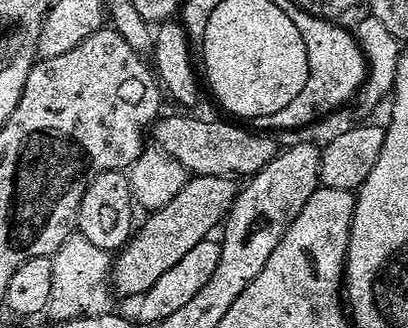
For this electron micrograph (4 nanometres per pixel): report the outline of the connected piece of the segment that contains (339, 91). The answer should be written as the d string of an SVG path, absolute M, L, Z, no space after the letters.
M316 18L309 24L308 30L306 26L306 32L302 33L302 44L306 44L308 49L306 84L302 84L302 92L288 98L288 102L284 102L284 106L279 106L277 110L268 110L268 114L236 114L234 118L237 123L260 132L288 130L291 126L304 126L314 121L319 114L338 109L343 102L353 101L354 95L364 85L366 73L364 51L355 37L324 18Z

